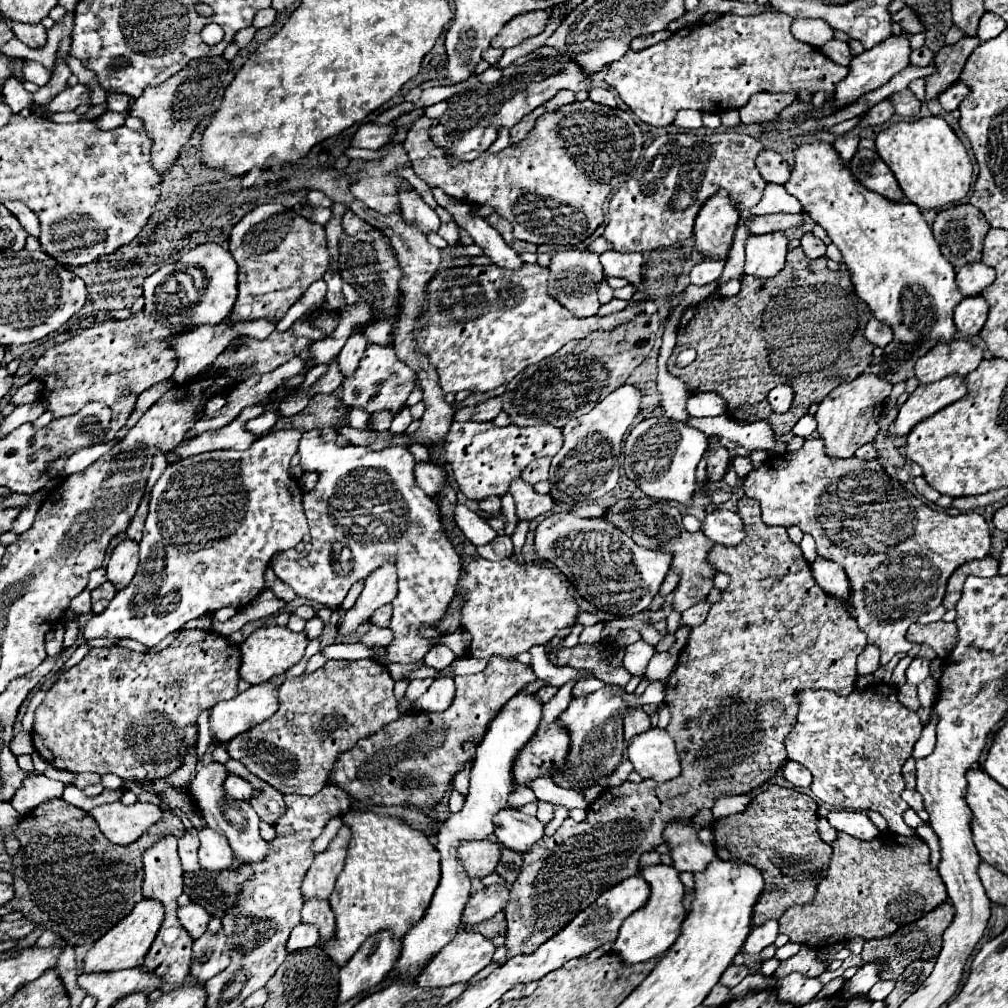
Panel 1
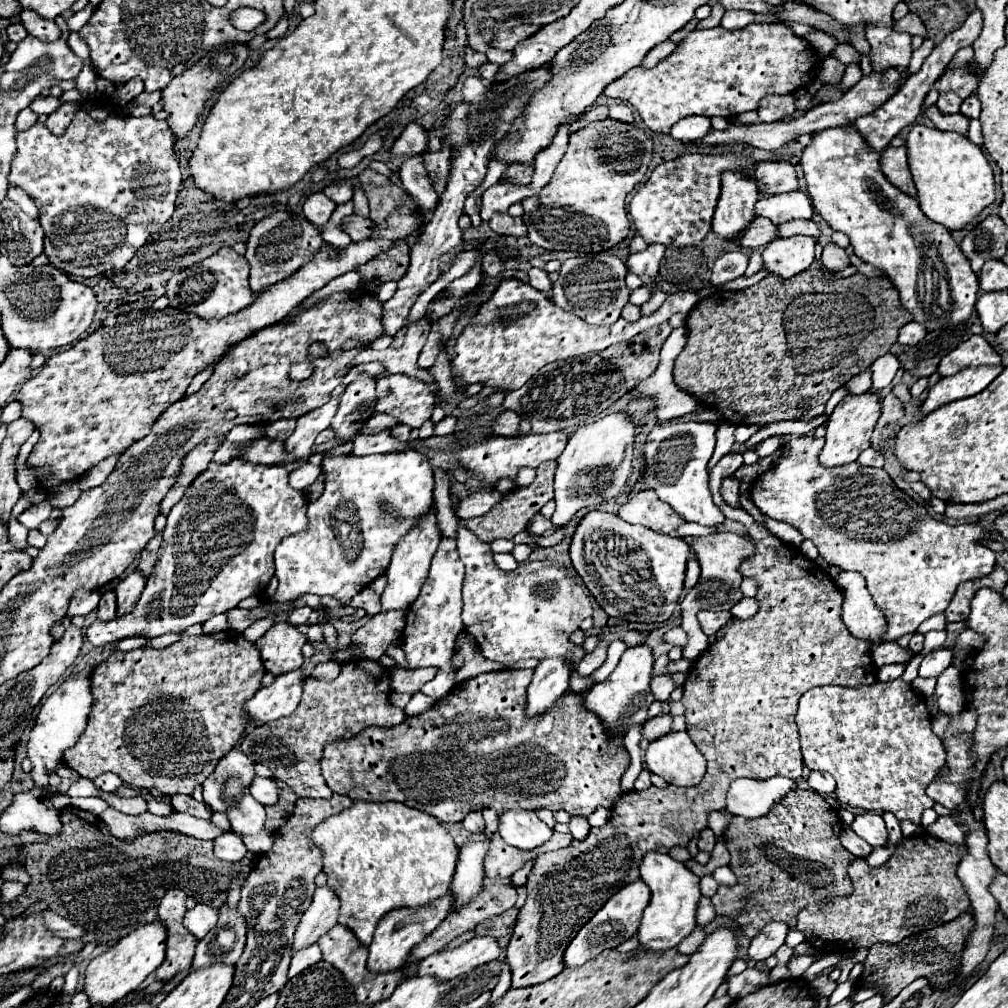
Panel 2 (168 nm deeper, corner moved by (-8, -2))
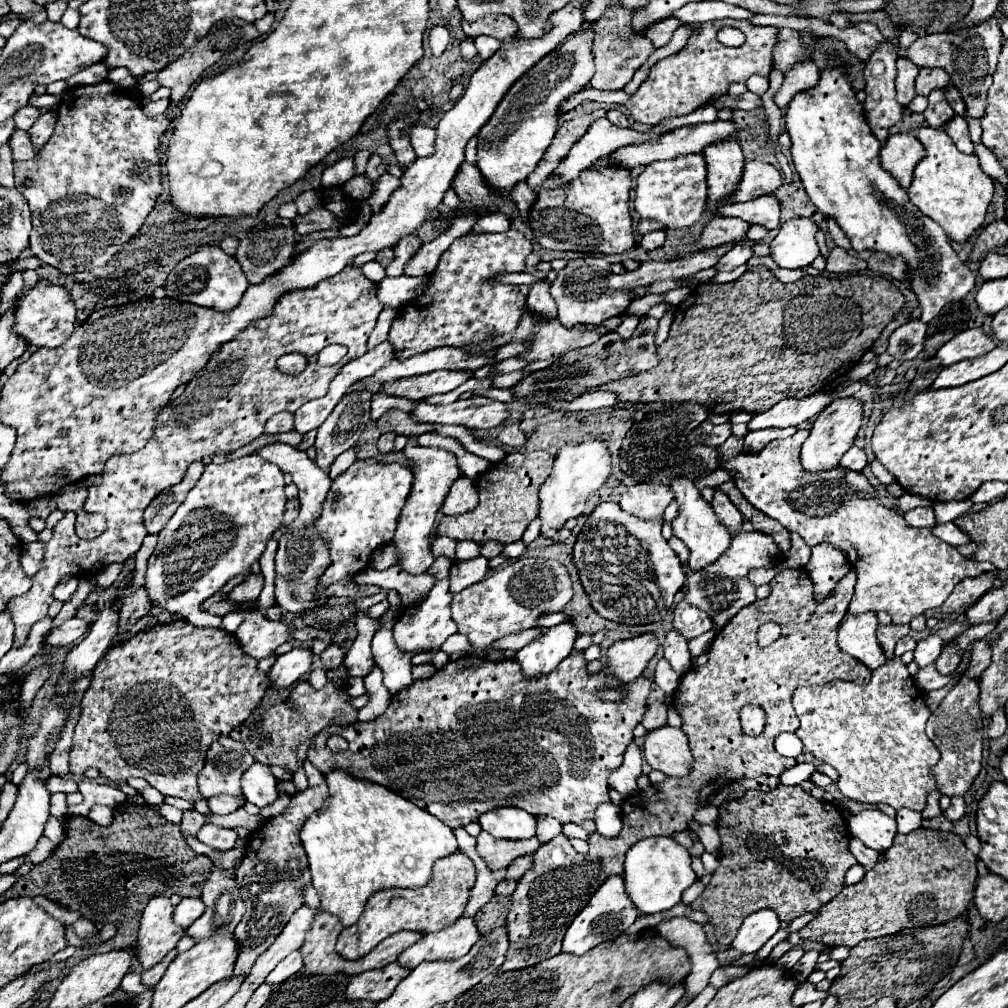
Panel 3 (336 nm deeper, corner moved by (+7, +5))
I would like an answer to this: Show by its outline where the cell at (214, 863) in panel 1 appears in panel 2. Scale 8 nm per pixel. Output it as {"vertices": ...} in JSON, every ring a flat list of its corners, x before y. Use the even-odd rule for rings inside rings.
{"vertices":[[227,831,223,835,219,835,215,841,215,855,223,861,229,861,229,863,235,863,235,861,241,861,247,853,243,841,239,835,235,835,233,831]]}

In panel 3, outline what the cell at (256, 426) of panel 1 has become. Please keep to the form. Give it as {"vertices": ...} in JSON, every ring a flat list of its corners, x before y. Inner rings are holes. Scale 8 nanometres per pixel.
{"vertices":[[276,414,272,420,266,424,268,434,280,434,280,432,290,432,294,428,294,414]]}

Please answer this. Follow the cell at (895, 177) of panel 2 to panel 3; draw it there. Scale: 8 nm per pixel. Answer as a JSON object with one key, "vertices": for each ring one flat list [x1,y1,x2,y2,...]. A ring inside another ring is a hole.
{"vertices":[[892,134,888,142,882,144,880,164,890,172,902,188,910,188,914,178,914,168,924,160,926,150,912,134]]}

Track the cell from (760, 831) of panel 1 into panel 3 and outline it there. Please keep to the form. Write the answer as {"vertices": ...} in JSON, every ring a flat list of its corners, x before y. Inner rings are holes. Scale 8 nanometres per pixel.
{"vertices":[[778,786,770,792,748,790,742,800,724,802,720,806,718,834,722,838,718,852,720,866,692,908,708,914,716,928,716,940,720,946,730,946,744,918,756,910,770,908,782,922,792,922,794,918,828,904,840,894,844,888,844,874,856,864,856,858,848,848,848,824,840,808,834,802,816,800,800,786]]}

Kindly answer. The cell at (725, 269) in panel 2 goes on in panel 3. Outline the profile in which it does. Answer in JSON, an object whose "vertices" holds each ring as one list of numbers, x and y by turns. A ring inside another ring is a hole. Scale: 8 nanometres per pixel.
{"vertices":[[738,242,724,258,720,258,720,264,716,264,716,270,734,270,742,264,746,264,752,256,754,256,754,250,752,250,752,242]]}

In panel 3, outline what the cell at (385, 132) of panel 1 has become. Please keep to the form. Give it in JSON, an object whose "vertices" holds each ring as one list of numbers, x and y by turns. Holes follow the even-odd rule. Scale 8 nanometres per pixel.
{"vertices":[[416,124,408,130,408,134,410,134,412,146,414,146,418,158,426,158,426,156,434,154,434,142,436,142,436,130,434,128]]}

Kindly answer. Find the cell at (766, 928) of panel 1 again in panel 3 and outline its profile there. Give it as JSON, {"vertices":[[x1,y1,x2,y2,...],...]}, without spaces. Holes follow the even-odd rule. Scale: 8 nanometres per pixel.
{"vertices":[[758,910,742,922,732,946,740,954,758,952,778,932,778,928,780,928,780,920,778,920,776,912]]}

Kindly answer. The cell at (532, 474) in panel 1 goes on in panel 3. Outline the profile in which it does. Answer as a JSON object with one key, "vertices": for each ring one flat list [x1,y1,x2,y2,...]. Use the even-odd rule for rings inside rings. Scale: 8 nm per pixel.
{"vertices":[[524,450,512,452,504,460,490,464,488,470,474,480,480,494,478,508,460,516,444,516,436,528,436,534,448,536,452,540,472,540,476,544,484,544,486,540,494,540,500,544,518,542,528,524,536,518,538,488,550,476,552,462,554,456,548,452]]}

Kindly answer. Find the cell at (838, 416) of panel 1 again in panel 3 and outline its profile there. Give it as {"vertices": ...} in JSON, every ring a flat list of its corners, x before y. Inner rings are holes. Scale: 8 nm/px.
{"vertices":[[842,398,834,400,828,408,824,408,818,416,818,420,812,424,810,436,802,446,802,466,808,472,820,472,820,470,832,470,838,466,840,458,848,452,848,448,854,444,854,438,860,430,860,420,862,420,862,402,856,398]]}

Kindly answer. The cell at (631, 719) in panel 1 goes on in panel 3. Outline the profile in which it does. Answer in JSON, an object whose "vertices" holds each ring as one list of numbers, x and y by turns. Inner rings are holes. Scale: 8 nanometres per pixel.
{"vertices":[[654,702,646,708,646,714,642,718,642,726,648,732,656,730,660,726,666,726,666,718,668,718,668,706,664,702]]}

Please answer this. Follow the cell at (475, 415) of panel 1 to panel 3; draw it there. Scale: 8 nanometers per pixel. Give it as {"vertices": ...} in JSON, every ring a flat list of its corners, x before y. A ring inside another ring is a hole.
{"vertices":[[506,424,502,434,498,436,498,442,506,444,506,446,512,446,512,448,524,448,526,434,516,424]]}

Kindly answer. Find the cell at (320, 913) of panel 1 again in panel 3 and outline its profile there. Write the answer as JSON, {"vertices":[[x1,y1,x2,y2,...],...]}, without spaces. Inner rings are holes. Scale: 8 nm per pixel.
{"vertices":[[392,962,384,968,378,968,378,970,362,972,360,976,350,978,346,998,370,1000,370,1002,378,1004,378,1002,386,1000,388,996,392,996,392,992,400,984,400,980,404,980,408,974,410,974,410,970,402,968,396,962]]}

